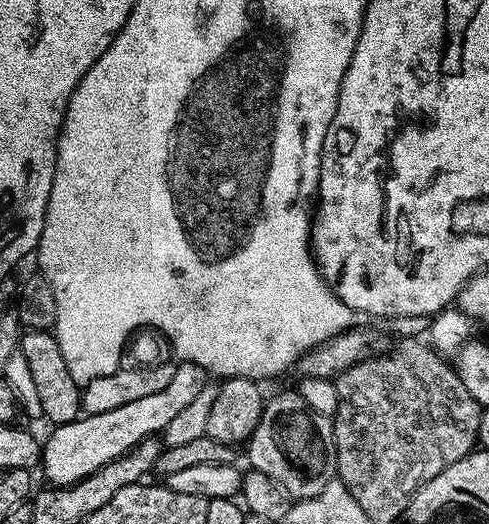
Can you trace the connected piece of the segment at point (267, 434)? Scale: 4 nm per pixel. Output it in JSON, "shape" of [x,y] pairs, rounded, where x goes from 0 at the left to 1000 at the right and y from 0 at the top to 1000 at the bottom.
{"shape":[[[607,748],[569,752],[554,767],[550,761],[538,773],[528,813],[515,834],[507,838],[509,851],[509,887],[517,895],[540,901],[540,908],[554,912],[575,931],[579,945],[591,947],[595,952],[616,954],[646,947],[673,920],[685,918],[691,880],[683,861],[681,803],[654,794],[654,786],[638,786],[638,779],[630,779],[630,771],[622,771],[622,763]]]}

